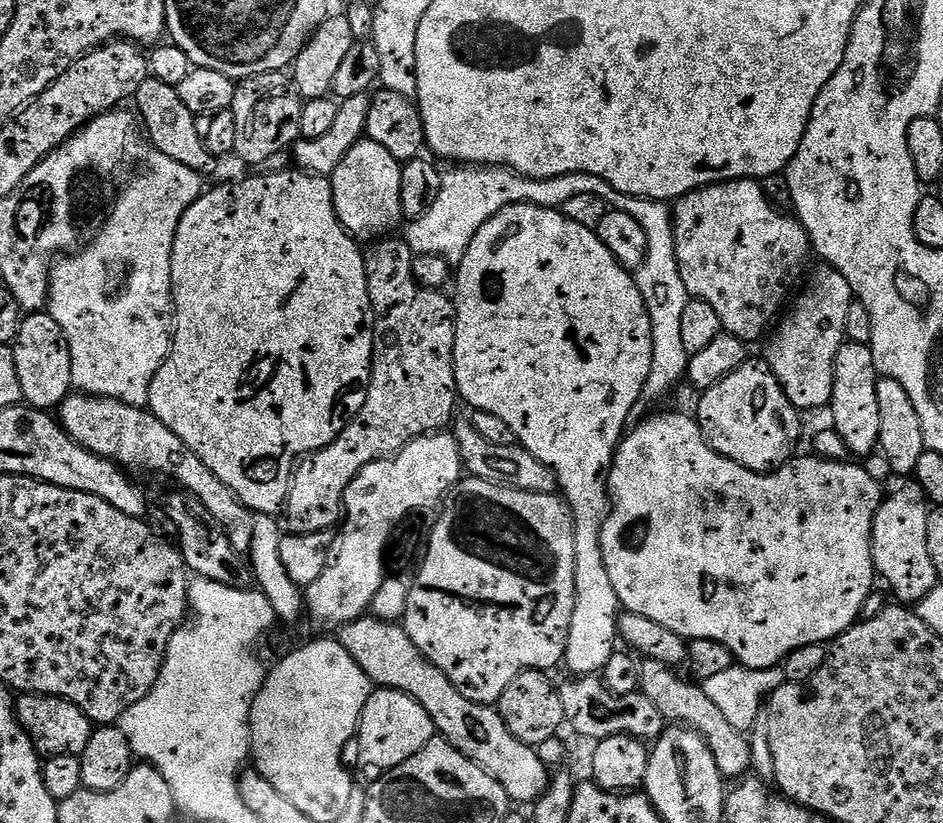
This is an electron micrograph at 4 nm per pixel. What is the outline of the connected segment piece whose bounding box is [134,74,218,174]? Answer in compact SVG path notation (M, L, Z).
M151 74L138 86L134 97L134 108L142 121L143 131L148 132L148 140L156 147L155 151L166 158L174 158L174 162L182 162L182 166L190 166L190 170L201 174L209 174L218 164L217 157L206 150L201 125L198 117L182 102L180 89L166 86L166 82L158 82Z

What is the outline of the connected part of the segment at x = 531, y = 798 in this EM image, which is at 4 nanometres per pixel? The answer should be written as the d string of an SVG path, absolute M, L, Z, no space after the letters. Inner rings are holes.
M365 614L359 620L350 622L339 629L340 645L346 649L362 666L362 670L373 685L381 688L393 688L399 692L410 694L430 714L437 733L447 740L466 758L470 758L490 778L494 778L506 790L509 801L531 805L548 791L550 768L540 757L537 749L529 744L518 742L510 730L506 730L506 722L502 722L499 711L495 707L478 702L470 702L470 698L462 698L462 694L426 659L410 642L399 623L388 623L372 614Z

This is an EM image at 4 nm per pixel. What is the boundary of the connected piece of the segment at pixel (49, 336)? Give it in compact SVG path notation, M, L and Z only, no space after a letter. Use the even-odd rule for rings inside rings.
M44 310L25 315L10 347L14 366L18 366L18 382L22 382L23 403L29 408L59 409L73 391L70 346L66 342L66 334L62 334L62 326L58 326L58 322L54 322L54 318Z

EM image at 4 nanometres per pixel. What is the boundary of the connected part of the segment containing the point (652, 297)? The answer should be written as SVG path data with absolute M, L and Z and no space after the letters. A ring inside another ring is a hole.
M452 166L449 172L445 171L440 177L440 193L438 198L434 198L434 206L422 214L422 218L411 221L408 229L402 232L402 238L410 246L414 254L438 254L446 258L448 263L459 265L461 258L466 254L474 234L498 210L502 210L511 204L533 204L543 208L563 209L564 204L569 198L574 198L578 194L598 194L608 203L609 209L630 214L630 218L638 221L638 226L646 230L646 262L635 273L636 284L640 287L642 298L646 302L646 310L650 314L650 326L652 327L652 341L654 342L654 354L652 355L652 373L646 378L643 399L660 400L679 380L683 381L688 374L688 351L686 346L682 346L682 314L686 311L689 302L686 282L682 282L680 271L678 270L678 258L676 257L676 231L672 229L672 208L667 203L659 200L650 200L642 196L627 196L614 186L610 186L602 178L591 176L590 174L566 174L558 178L549 180L532 180L528 176L520 176L513 172L511 168L503 166Z

